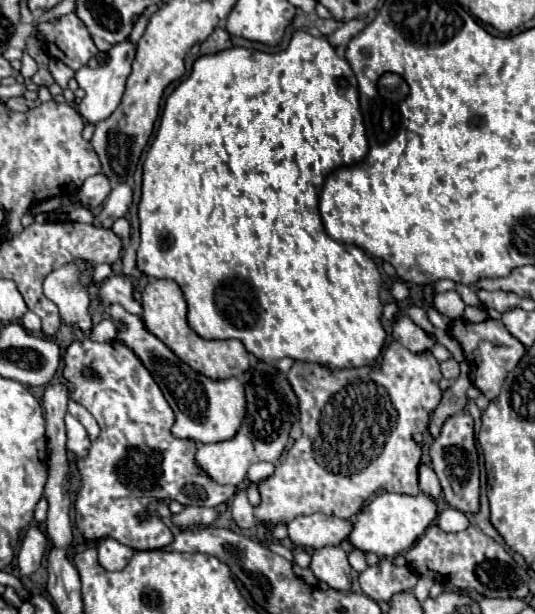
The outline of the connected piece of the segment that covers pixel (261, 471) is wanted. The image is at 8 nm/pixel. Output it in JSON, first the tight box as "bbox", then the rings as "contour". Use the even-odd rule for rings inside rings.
{"bbox":[248,462,274,482],"contour":[[[258,462],[258,464],[252,464],[248,468],[248,480],[250,482],[260,482],[260,480],[266,480],[272,472],[274,472],[274,464],[270,464],[270,462]]]}

